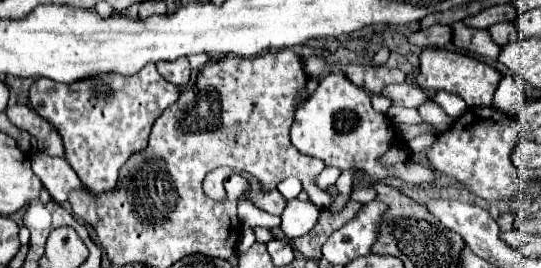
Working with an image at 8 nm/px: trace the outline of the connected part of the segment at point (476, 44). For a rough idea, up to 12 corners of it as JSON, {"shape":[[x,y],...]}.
{"shape":[[462,21],[452,27],[456,49],[496,59],[500,47],[488,31],[466,27]]}

